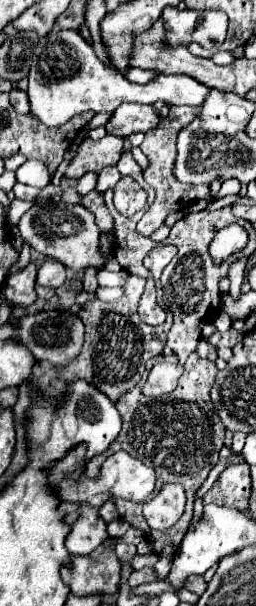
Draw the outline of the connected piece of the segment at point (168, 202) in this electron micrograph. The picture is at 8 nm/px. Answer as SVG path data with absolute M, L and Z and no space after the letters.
M171 107L169 115L165 119L161 119L159 127L153 129L151 133L145 135L143 143L141 143L141 151L147 155L149 159L149 169L143 173L145 181L155 189L155 201L151 203L151 207L145 211L145 215L141 217L141 221L137 223L137 231L141 235L151 235L157 227L163 225L163 221L167 219L169 213L177 213L183 211L191 201L195 201L197 197L203 197L209 193L209 185L185 185L175 181L173 173L171 173L171 165L175 163L175 137L179 133L179 129L183 125L187 125L187 121L191 121L191 117L195 117L195 113L199 113L199 109L191 109L191 107Z

